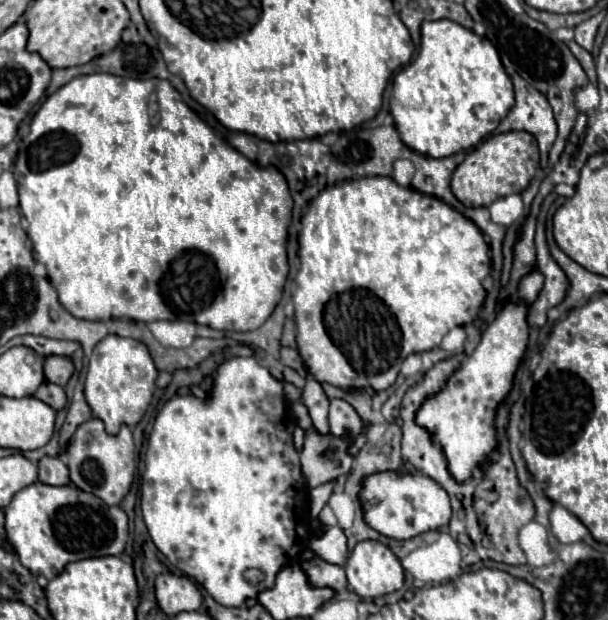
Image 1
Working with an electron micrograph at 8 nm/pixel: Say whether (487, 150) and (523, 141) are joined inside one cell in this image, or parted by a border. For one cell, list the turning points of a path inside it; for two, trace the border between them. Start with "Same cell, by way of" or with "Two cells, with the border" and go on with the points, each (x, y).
Same cell, by way of (492, 143)

